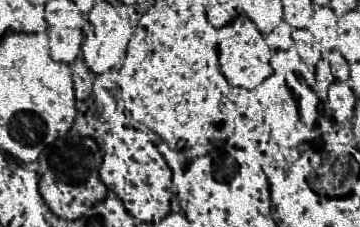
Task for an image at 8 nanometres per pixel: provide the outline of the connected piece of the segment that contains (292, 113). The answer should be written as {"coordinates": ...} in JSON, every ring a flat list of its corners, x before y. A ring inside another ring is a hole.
{"coordinates":[[294,49,290,51,276,51,274,57,272,57,272,69,274,73,264,79,264,83,260,83,260,87,254,89,254,95,258,99,258,103,262,105,266,117,266,125,268,125,268,133,272,137,272,141,280,147,280,149,286,149,286,147,296,147,300,143,306,143,306,141,312,141,318,137,318,127,310,127,304,119,302,119,302,111,298,107,298,97,296,93,292,91,290,83,288,83,288,73,290,71,298,71,300,69,300,57,296,55]]}

